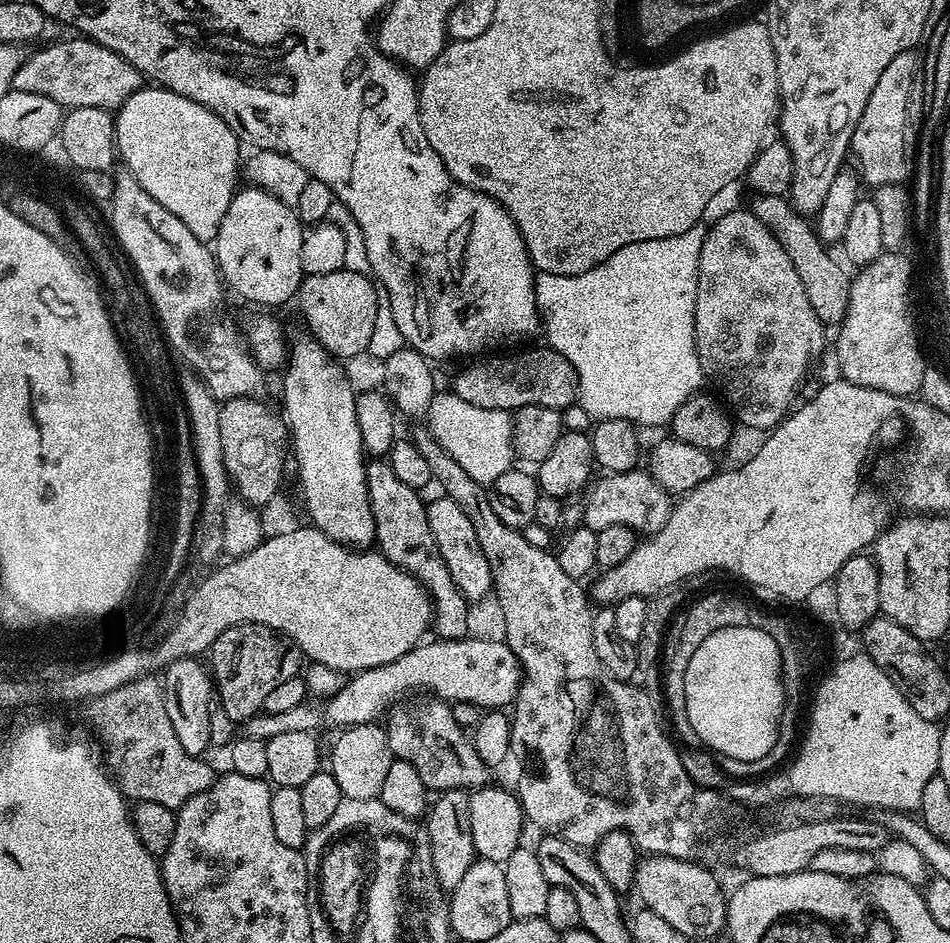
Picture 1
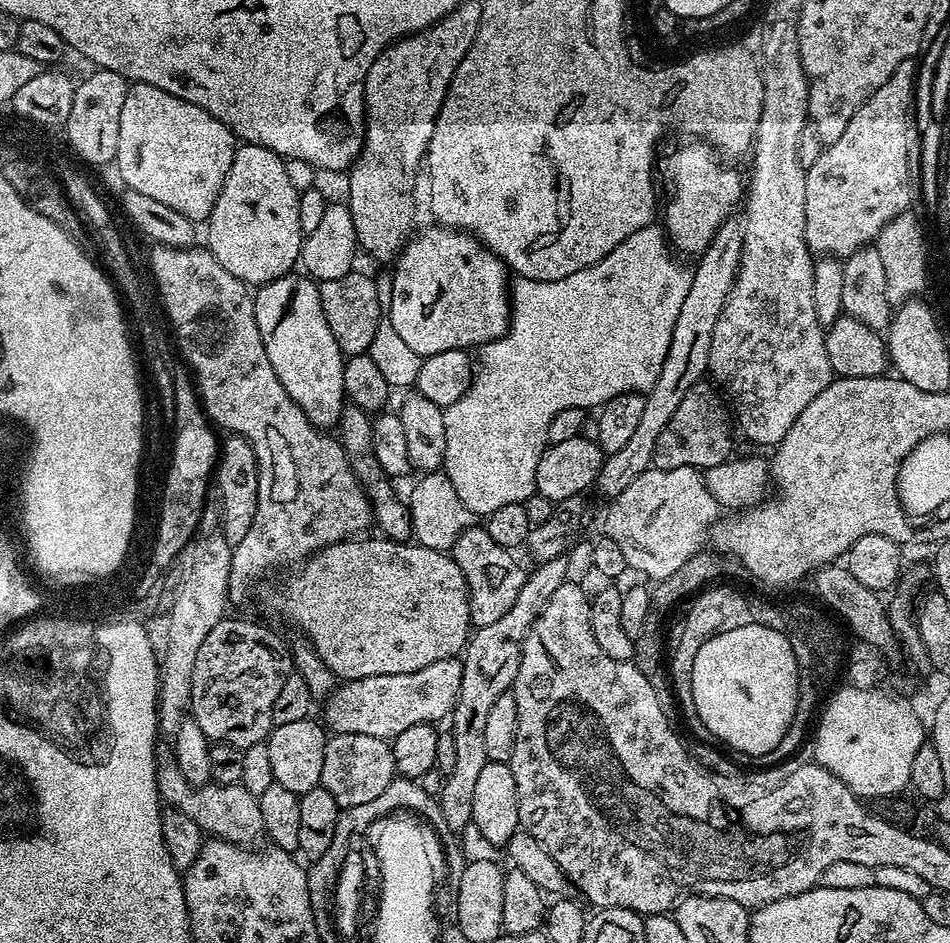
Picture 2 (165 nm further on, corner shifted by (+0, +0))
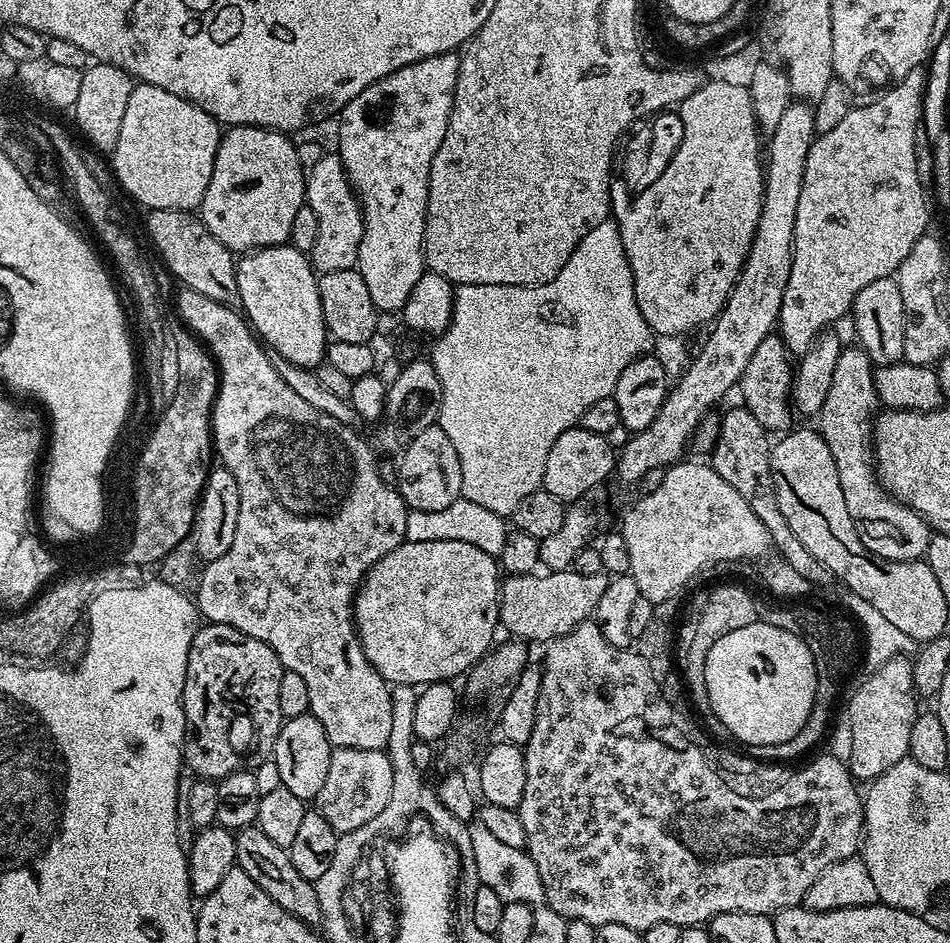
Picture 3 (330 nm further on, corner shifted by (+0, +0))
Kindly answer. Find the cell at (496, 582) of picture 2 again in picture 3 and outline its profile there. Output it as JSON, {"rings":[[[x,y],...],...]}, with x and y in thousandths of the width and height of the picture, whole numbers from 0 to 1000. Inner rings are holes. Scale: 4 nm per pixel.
{"rings":[[[601,604],[574,606],[568,610],[535,611],[526,620],[526,662],[535,665],[540,676],[556,681],[580,681],[616,661],[626,650],[641,617],[636,607],[622,611]]]}

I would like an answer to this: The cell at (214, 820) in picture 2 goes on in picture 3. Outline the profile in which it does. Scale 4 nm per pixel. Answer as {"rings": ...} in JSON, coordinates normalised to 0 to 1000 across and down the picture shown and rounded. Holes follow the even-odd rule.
{"rings":[[[272,876],[254,878],[246,888],[248,916],[252,920],[263,927],[263,931],[267,931],[267,935],[272,935],[272,940],[276,940],[276,944],[280,944],[280,948],[284,948],[284,952],[288,952],[288,957],[297,961],[297,965],[309,969],[309,973],[320,980],[336,981],[338,975],[332,936],[318,931],[318,927],[309,923],[309,914],[303,909],[303,900],[292,897],[285,889],[280,889],[280,884],[276,884]]]}

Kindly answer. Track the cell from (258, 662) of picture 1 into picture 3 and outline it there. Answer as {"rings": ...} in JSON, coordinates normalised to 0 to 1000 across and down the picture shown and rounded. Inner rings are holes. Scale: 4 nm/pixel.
{"rings":[[[216,661],[207,665],[206,676],[198,690],[194,724],[194,760],[198,771],[194,782],[194,810],[202,823],[229,829],[235,823],[248,819],[248,806],[263,806],[269,815],[286,802],[297,767],[293,723],[297,723],[299,712],[293,694],[288,694],[280,681],[272,681],[272,677],[263,677],[263,672],[255,672],[233,662]]]}

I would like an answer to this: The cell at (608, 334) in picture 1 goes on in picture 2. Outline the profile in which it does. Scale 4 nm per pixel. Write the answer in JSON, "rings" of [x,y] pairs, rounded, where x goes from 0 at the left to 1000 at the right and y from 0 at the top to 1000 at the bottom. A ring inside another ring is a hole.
{"rings":[[[685,236],[646,261],[628,280],[596,295],[571,299],[543,293],[538,298],[533,354],[520,363],[522,373],[506,372],[509,374],[491,418],[467,434],[469,477],[465,498],[498,548],[513,549],[527,537],[551,534],[564,522],[566,486],[578,472],[579,448],[591,435],[627,435],[651,418],[680,418],[693,405],[709,344],[728,298],[728,284],[712,275],[698,241]]]}

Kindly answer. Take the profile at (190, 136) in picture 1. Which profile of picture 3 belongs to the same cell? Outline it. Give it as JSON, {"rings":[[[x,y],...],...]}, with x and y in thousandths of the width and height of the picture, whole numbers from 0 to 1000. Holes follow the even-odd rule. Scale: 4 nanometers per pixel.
{"rings":[[[144,88],[137,100],[137,108],[133,108],[133,125],[128,125],[128,139],[124,141],[122,158],[116,162],[121,194],[131,198],[145,215],[153,216],[153,222],[201,226],[209,222],[217,197],[221,197],[233,143],[229,128],[208,111],[196,104],[187,104],[187,100],[179,100],[179,95],[171,95],[171,91]]]}

